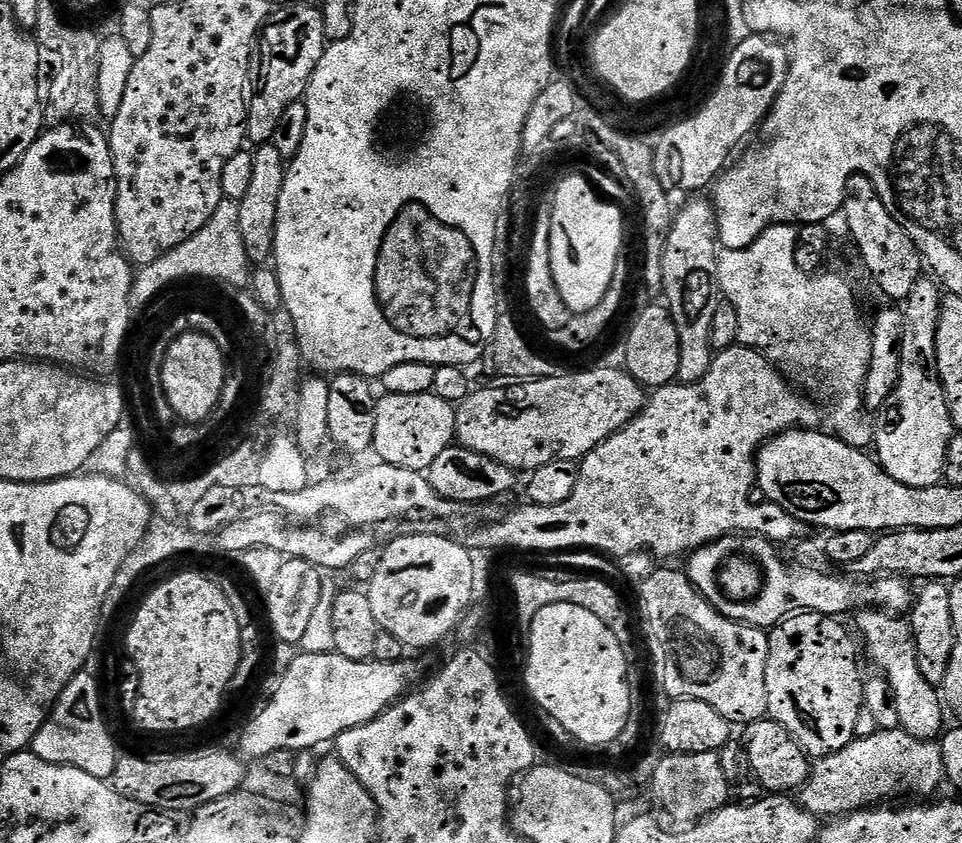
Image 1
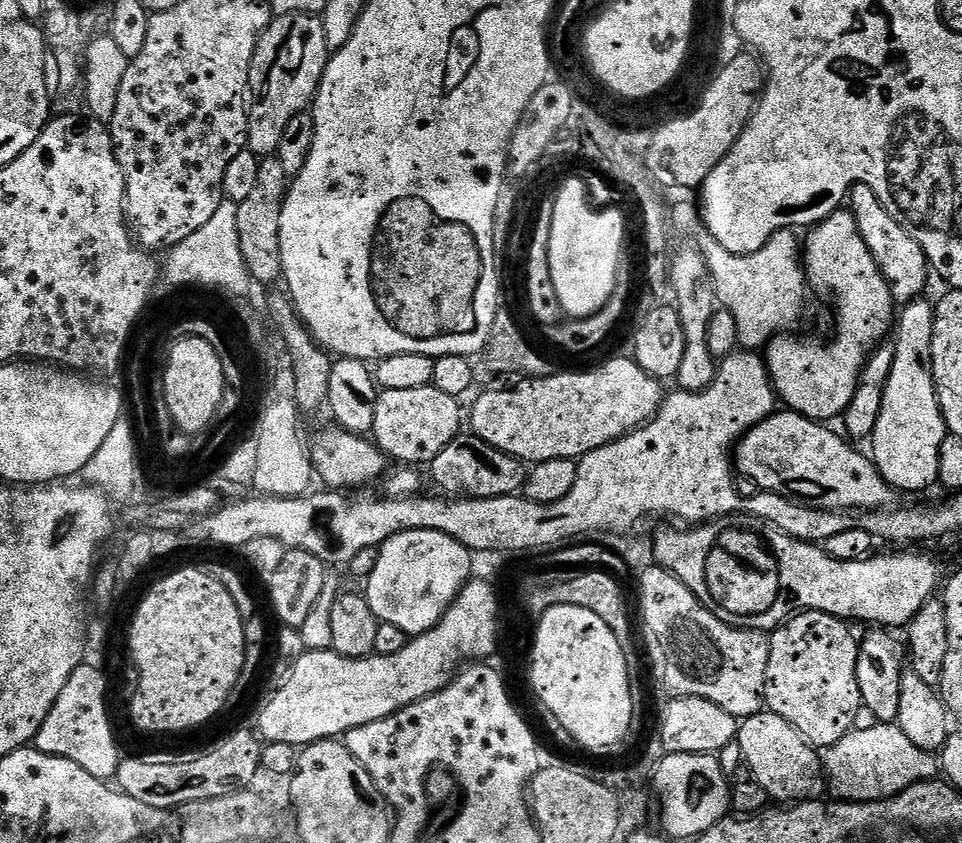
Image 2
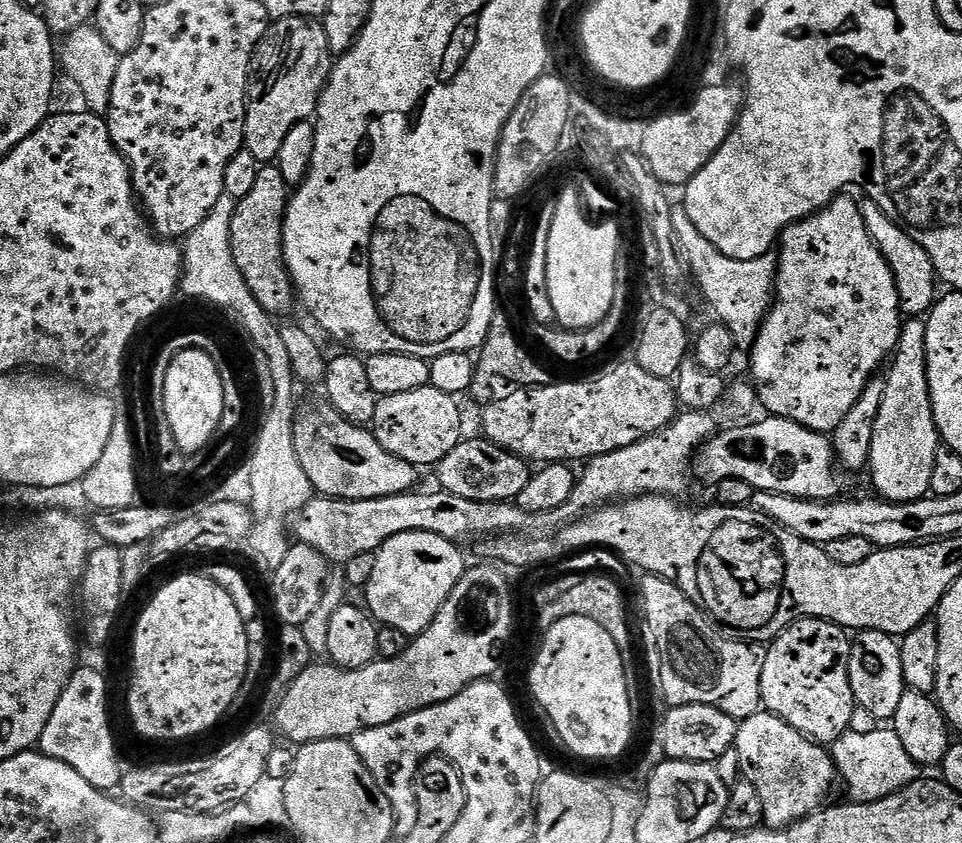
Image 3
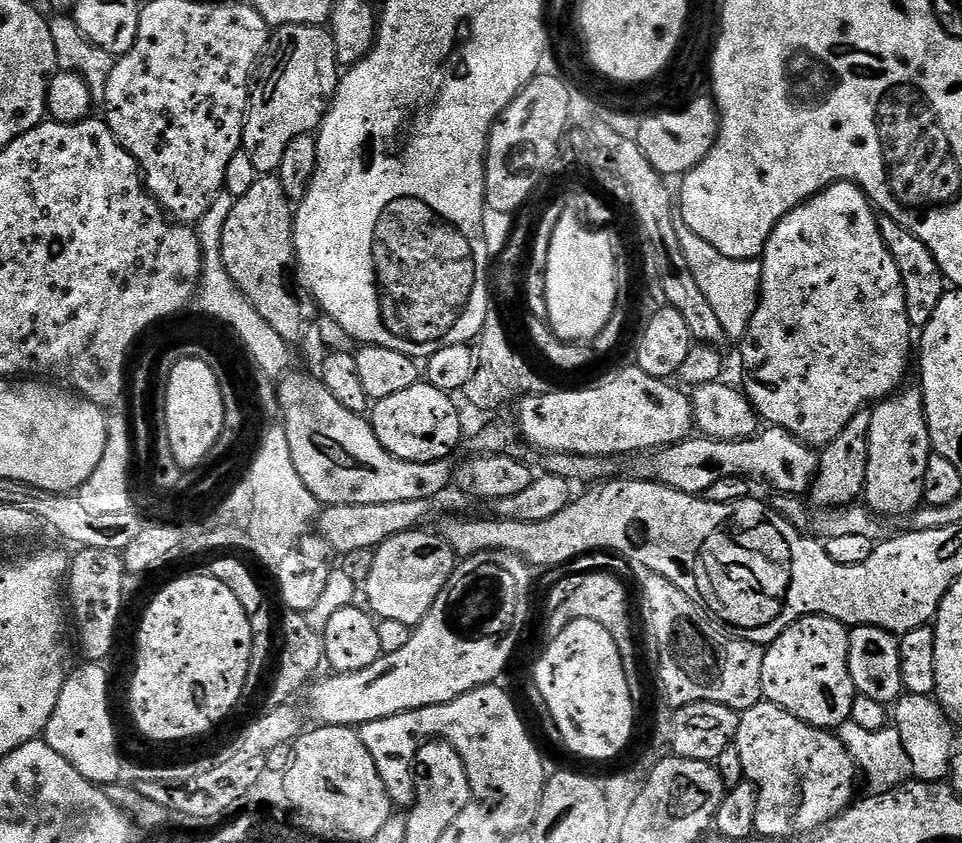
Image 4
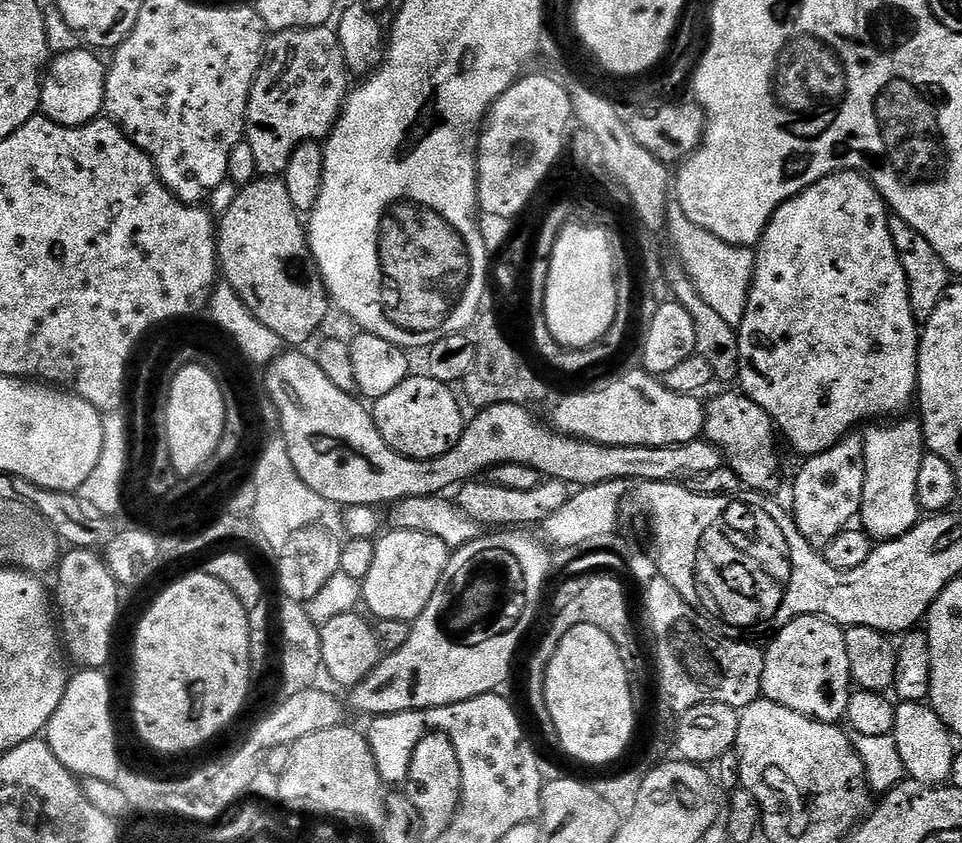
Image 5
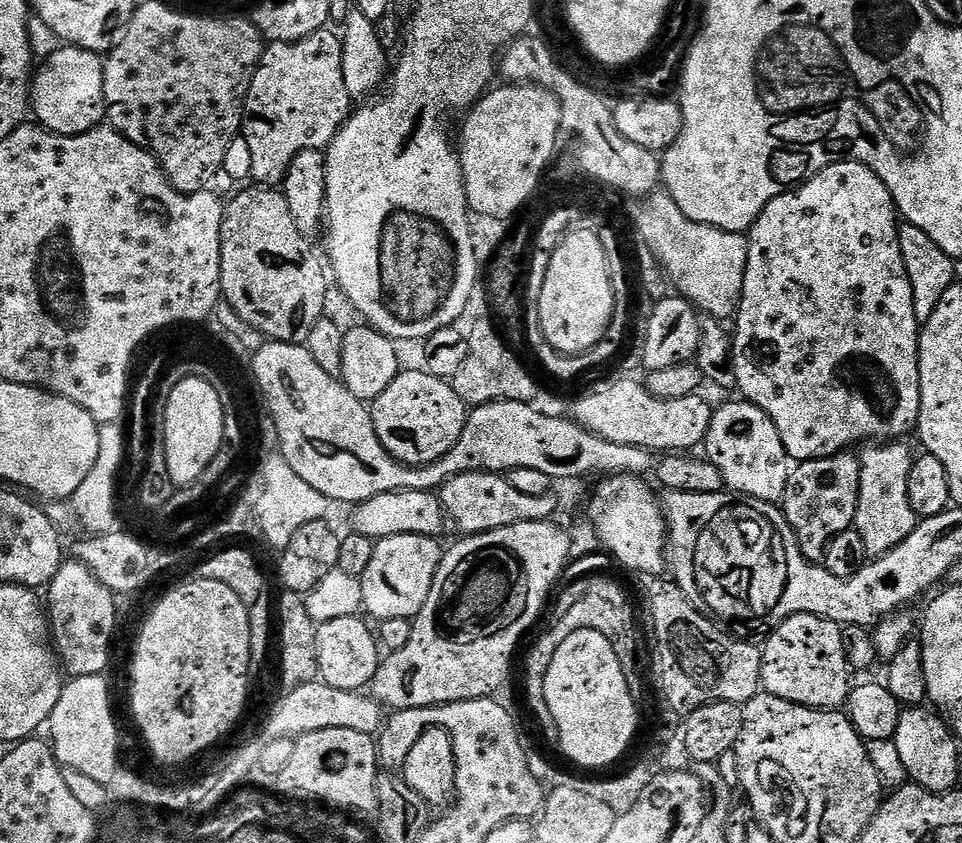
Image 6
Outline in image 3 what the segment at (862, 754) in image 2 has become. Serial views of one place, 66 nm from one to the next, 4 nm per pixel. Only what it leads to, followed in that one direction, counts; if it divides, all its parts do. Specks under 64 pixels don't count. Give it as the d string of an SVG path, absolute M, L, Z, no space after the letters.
M877 726L870 734L849 730L830 745L830 755L839 779L844 779L849 797L857 804L886 798L918 779L918 765L902 746L902 738L888 726Z

